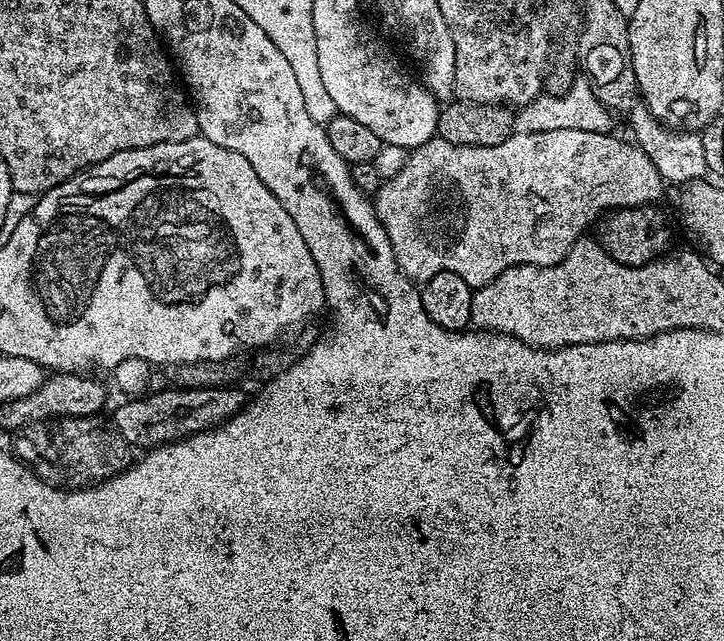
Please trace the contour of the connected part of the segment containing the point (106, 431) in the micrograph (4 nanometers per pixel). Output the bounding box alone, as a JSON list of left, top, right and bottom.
[10,416,134,490]

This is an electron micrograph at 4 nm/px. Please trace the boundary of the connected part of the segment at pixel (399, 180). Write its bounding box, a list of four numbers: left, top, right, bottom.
[374,130,666,290]

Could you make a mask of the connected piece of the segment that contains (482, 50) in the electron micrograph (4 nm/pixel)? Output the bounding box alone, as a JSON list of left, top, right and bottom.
[452,36,548,106]

